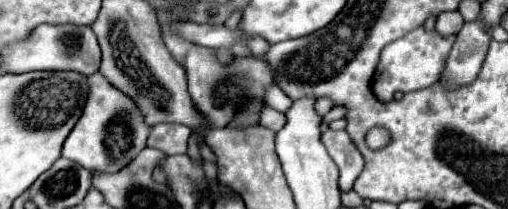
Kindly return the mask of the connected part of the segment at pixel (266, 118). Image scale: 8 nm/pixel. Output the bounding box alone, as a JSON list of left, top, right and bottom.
[258,105,286,131]

